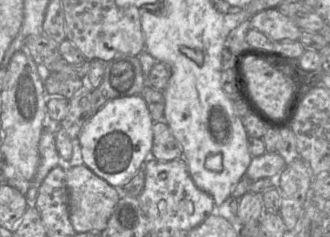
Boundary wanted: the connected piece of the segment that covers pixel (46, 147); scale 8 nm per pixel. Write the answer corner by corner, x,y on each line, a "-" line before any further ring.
49,118
48,125
46,125
46,128
41,134
38,150
40,156
38,167
25,195
27,205
34,205
38,187
52,168
61,166
66,171
70,166
69,161
63,161
58,155
55,145
55,135
52,131
52,122

